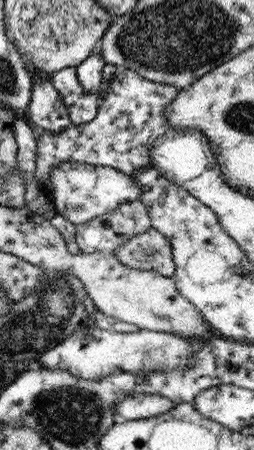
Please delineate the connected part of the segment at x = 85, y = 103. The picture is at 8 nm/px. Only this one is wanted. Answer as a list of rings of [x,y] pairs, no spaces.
[[[75,66],[63,68],[49,76],[50,83],[63,101],[70,124],[74,126],[85,124],[96,115],[100,100],[99,94],[89,94],[79,86]]]

